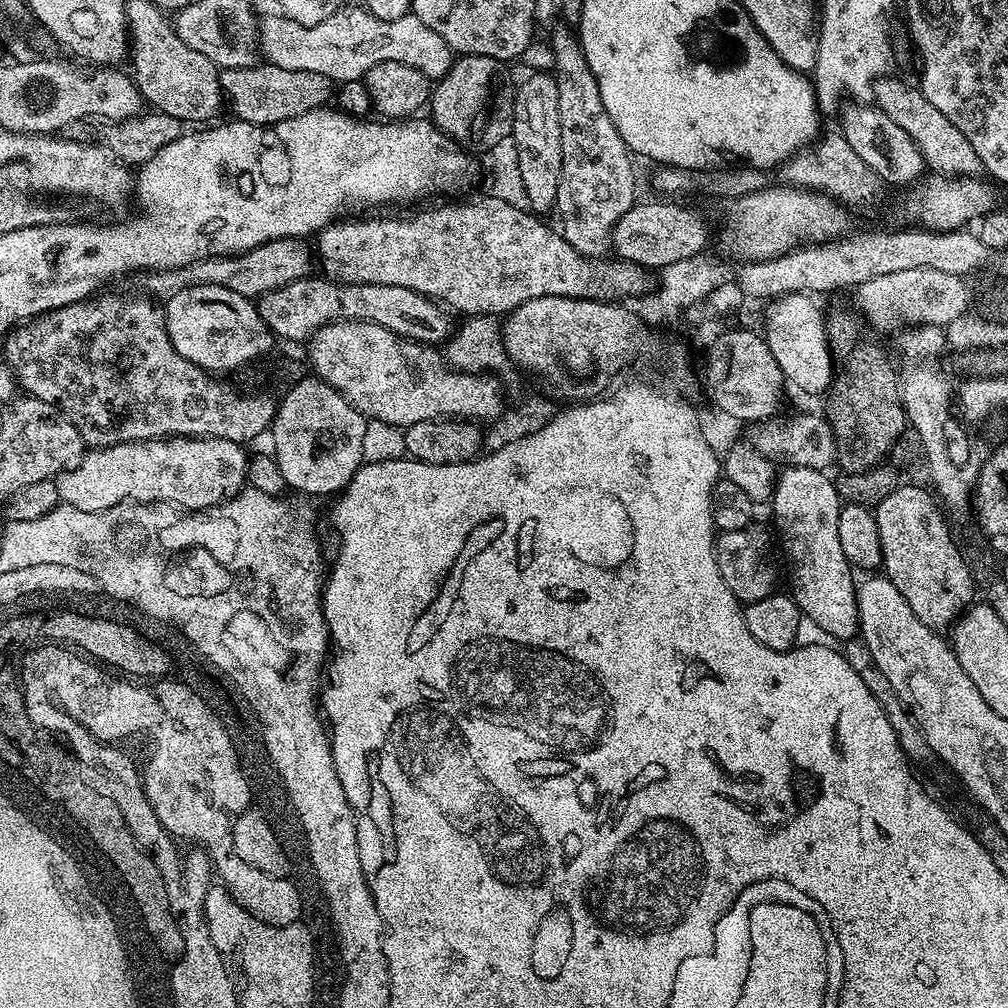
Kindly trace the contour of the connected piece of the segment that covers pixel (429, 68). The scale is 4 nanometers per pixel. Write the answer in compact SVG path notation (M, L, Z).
M363 6L337 7L332 15L316 23L299 24L281 14L259 21L258 52L267 63L286 70L304 70L325 75L333 82L360 80L370 66L393 60L417 68L429 81L440 80L454 63L448 44L426 22L406 15L393 20L374 18Z

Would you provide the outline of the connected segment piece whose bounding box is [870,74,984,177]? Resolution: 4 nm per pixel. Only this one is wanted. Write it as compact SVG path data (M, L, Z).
M895 74L880 77L879 80L873 80L870 85L871 99L875 107L882 110L882 114L888 115L891 120L904 130L906 134L918 146L922 154L925 165L933 173L943 174L945 176L975 176L979 177L984 172L982 162L978 154L974 154L974 146L966 142L962 130L946 118L928 99L921 94L919 87L915 83L907 84L904 80L899 80Z

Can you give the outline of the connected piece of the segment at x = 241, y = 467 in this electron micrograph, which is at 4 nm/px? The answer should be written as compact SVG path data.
M170 436L159 440L122 442L109 448L85 451L77 464L55 477L61 501L78 510L106 510L115 504L163 502L184 510L212 508L245 487L248 478L245 449L241 445L213 436Z

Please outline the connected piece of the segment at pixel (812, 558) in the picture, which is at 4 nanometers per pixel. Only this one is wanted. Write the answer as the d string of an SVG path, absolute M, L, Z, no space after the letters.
M792 464L779 469L776 488L772 492L770 507L776 519L776 528L784 535L784 548L792 563L792 589L790 595L808 616L828 636L837 642L855 637L860 631L857 581L852 581L853 565L842 554L838 542L838 514L842 507L833 477L827 471Z

